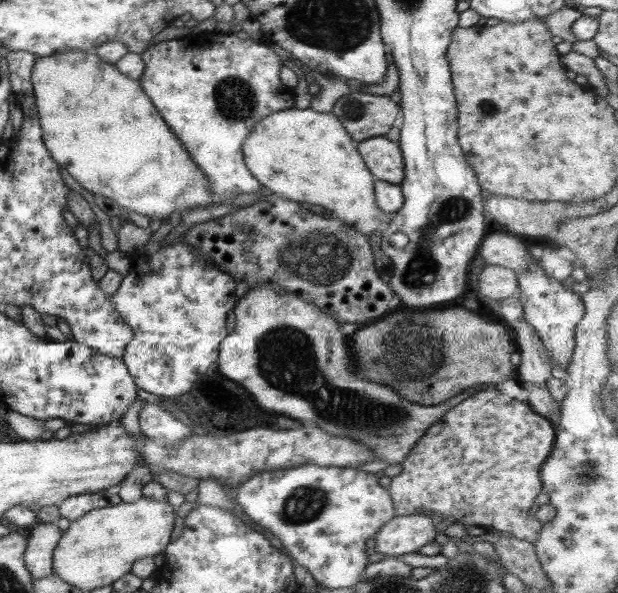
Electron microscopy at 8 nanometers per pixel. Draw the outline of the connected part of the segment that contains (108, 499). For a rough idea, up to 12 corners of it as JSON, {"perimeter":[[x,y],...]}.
{"perimeter":[[118,485],[105,492],[80,494],[58,506],[62,518],[73,522],[90,510],[116,506]]}

